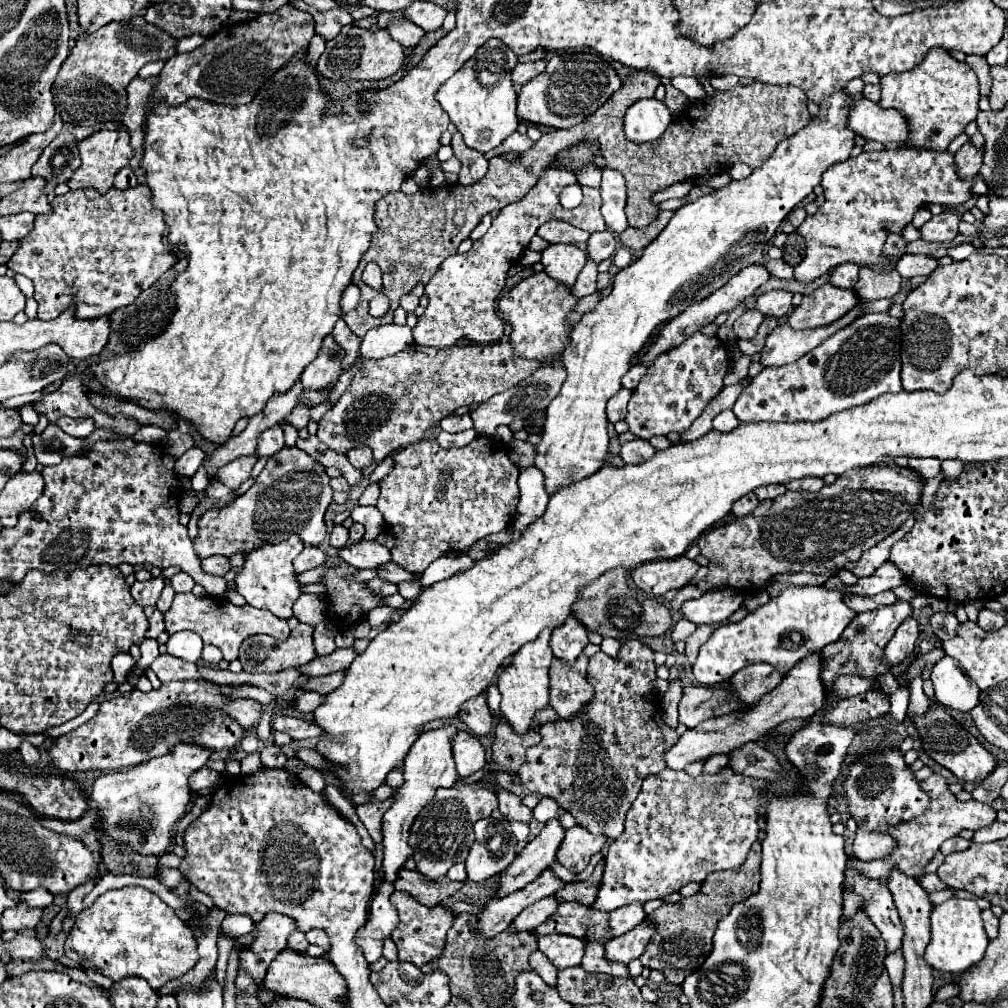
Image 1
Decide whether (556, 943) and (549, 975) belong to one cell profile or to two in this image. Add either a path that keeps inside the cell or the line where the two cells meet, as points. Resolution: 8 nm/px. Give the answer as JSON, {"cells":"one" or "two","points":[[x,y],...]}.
{"cells":"two","points":[[538,949],[540,950],[540,953],[544,954],[544,957],[548,958],[548,961],[553,966],[555,966],[555,968],[558,971]]}

